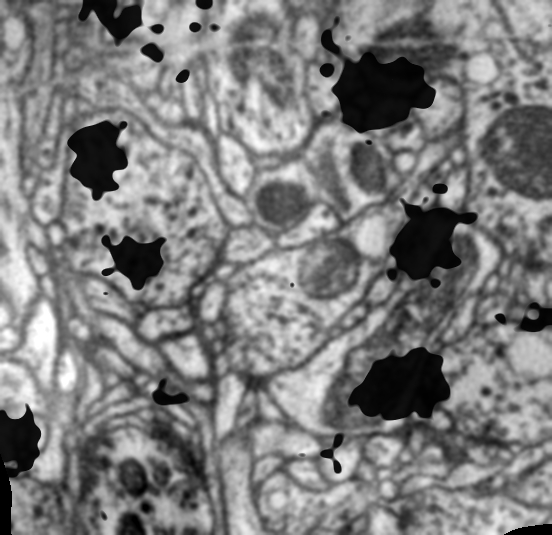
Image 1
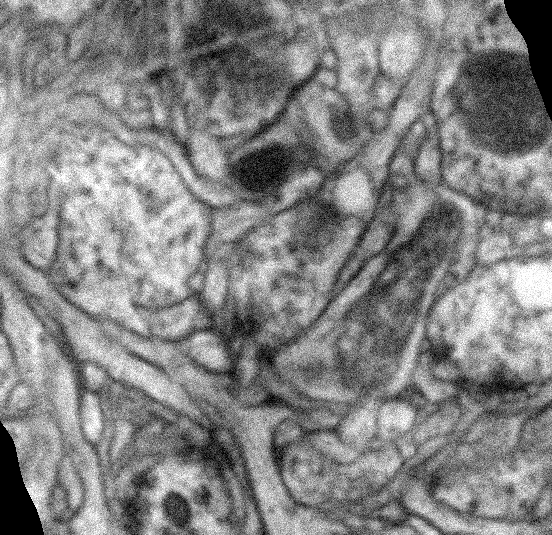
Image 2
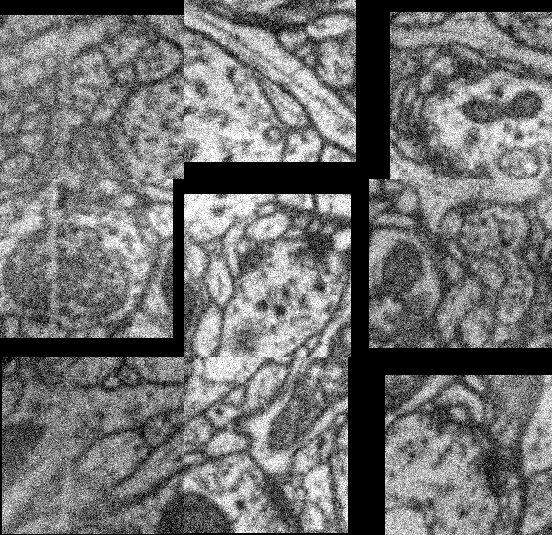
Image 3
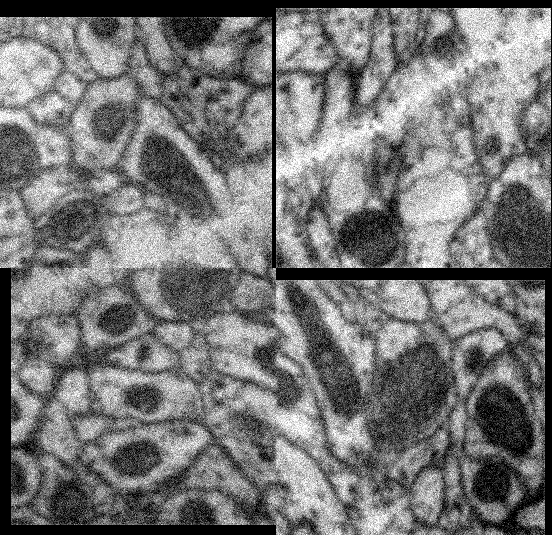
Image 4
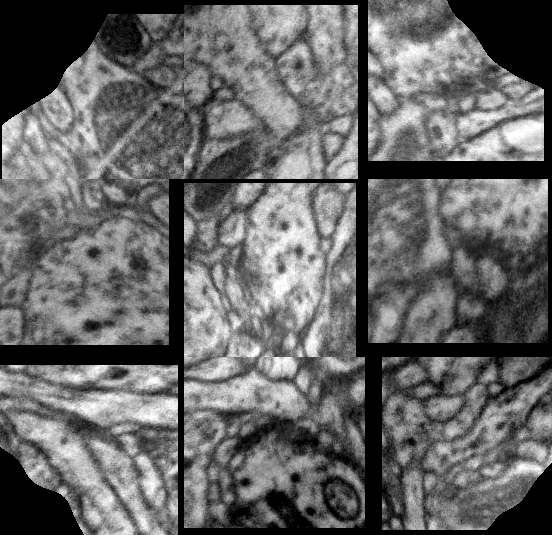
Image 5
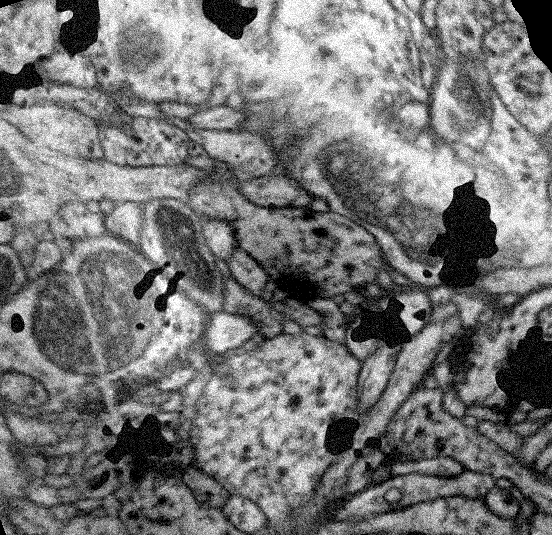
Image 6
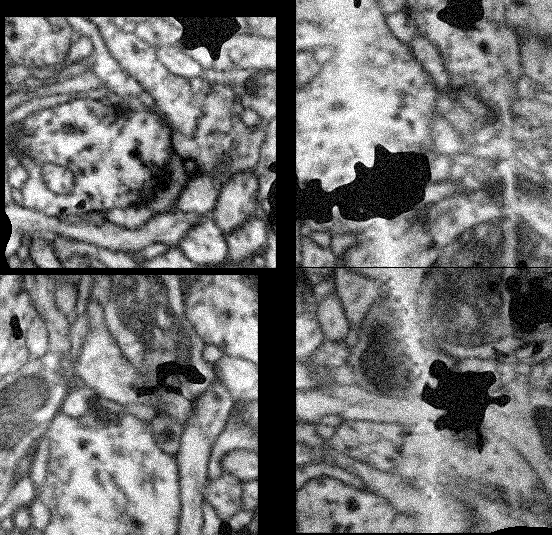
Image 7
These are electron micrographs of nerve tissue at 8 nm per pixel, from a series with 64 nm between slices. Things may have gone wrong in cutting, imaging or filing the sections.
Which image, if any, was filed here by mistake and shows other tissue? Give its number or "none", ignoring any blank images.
4

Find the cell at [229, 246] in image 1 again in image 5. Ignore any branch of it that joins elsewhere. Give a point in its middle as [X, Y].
[232, 232]

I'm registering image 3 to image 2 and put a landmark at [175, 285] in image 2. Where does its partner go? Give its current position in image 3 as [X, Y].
[267, 152]

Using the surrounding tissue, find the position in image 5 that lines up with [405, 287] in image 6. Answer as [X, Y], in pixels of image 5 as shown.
[293, 354]

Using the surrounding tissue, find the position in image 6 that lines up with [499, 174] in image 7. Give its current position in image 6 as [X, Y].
[121, 408]

